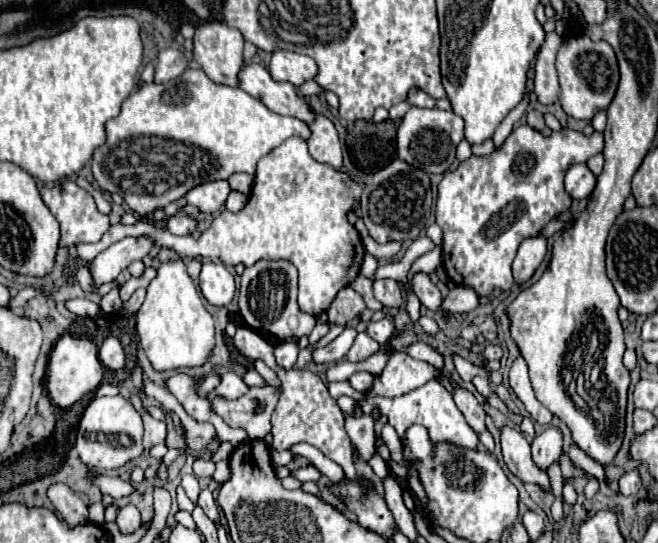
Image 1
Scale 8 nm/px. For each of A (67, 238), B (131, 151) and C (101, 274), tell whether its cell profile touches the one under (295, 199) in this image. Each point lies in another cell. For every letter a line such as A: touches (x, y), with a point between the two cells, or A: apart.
A: touches (92, 242)
B: touches (276, 147)
C: touches (122, 239)

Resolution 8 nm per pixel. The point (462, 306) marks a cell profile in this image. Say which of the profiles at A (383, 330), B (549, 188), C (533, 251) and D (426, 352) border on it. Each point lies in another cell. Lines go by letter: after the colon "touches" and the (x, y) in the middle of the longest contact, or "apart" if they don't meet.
A: apart
B: touches (470, 288)
C: apart
D: apart

